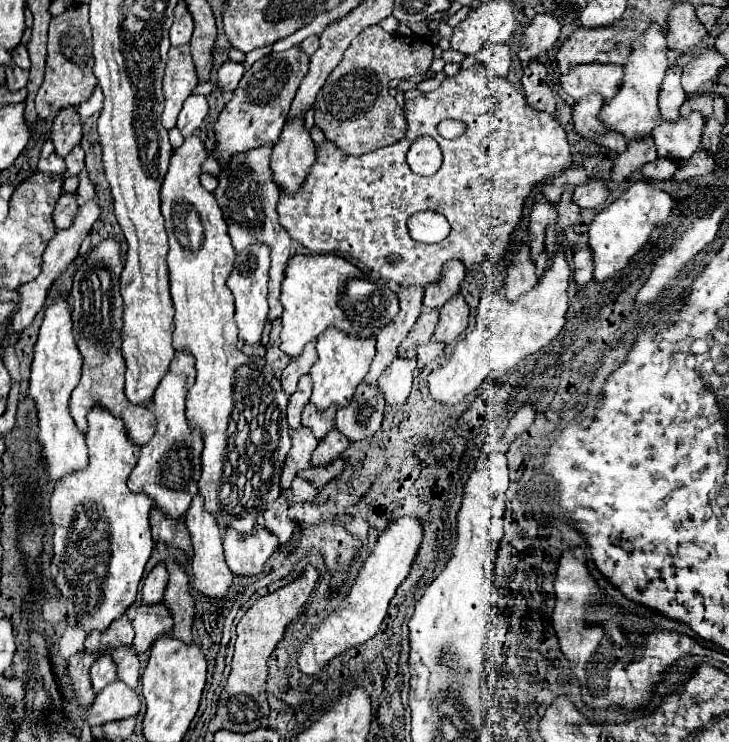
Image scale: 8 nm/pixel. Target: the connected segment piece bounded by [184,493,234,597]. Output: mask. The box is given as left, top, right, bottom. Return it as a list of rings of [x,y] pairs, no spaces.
[[[198,493],[188,511],[186,511],[186,527],[192,535],[192,543],[194,543],[194,557],[192,557],[192,571],[194,571],[194,589],[204,593],[206,597],[222,597],[228,593],[228,587],[232,583],[232,571],[228,569],[228,565],[224,563],[224,553],[222,553],[222,533],[220,527],[216,523],[216,519],[204,509],[204,499]]]

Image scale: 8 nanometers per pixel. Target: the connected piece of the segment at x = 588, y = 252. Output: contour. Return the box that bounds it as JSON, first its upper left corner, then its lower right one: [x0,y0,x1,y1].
[572,247,594,285]

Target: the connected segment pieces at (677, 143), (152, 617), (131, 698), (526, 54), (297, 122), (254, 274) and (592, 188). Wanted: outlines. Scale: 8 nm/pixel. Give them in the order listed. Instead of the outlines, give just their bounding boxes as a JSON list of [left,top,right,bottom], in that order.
[[652,111,704,161],[132,603,172,655],[86,681,140,725],[520,13,560,67],[270,115,314,193],[226,243,270,345],[574,179,608,207]]

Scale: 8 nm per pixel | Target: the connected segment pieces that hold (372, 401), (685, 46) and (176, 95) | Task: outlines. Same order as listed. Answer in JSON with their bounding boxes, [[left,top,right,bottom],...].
[[336,381,386,441],[666,3,706,51],[162,47,198,131]]

